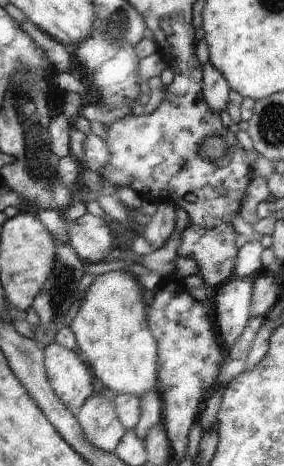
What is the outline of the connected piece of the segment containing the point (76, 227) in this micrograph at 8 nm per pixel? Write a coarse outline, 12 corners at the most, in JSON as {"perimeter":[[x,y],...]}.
{"perimeter":[[85,213],[68,238],[82,260],[111,250],[109,220]]}

